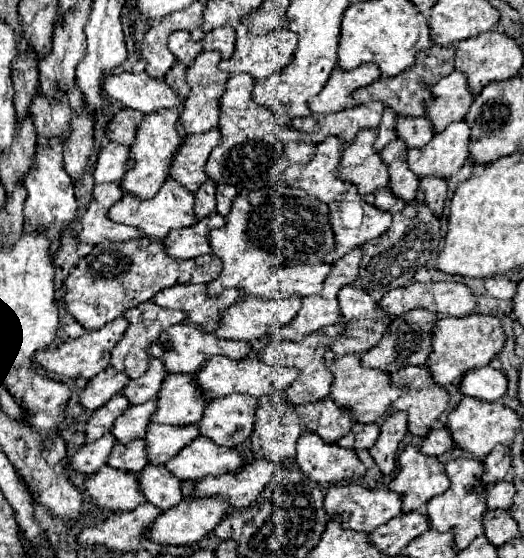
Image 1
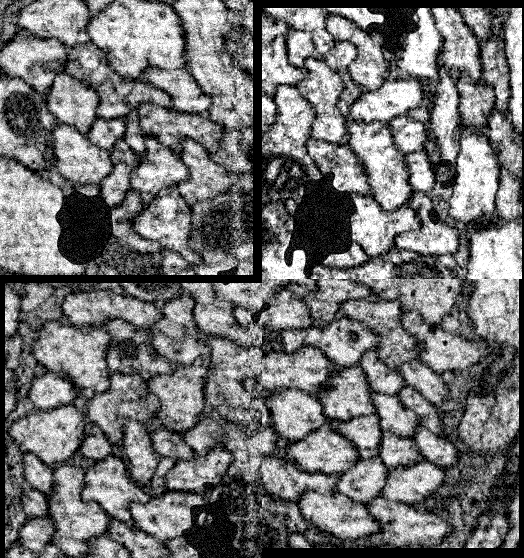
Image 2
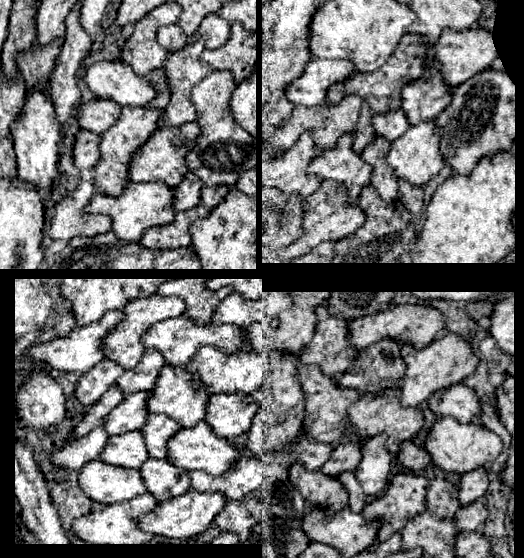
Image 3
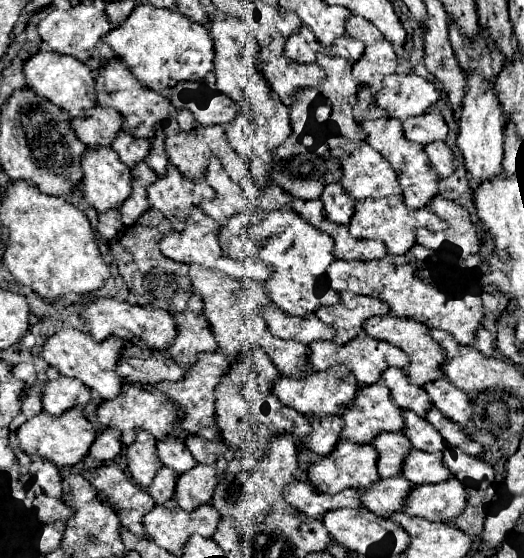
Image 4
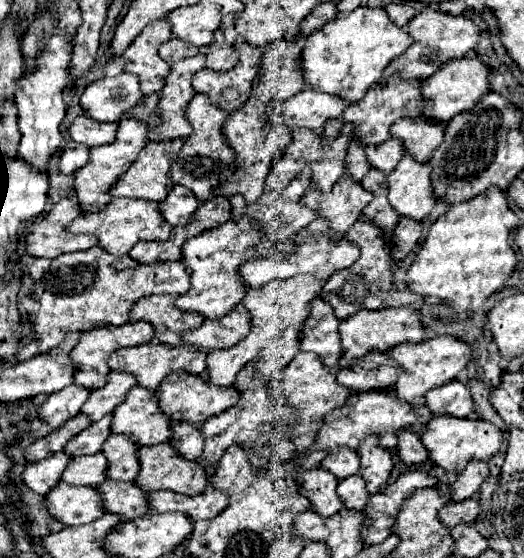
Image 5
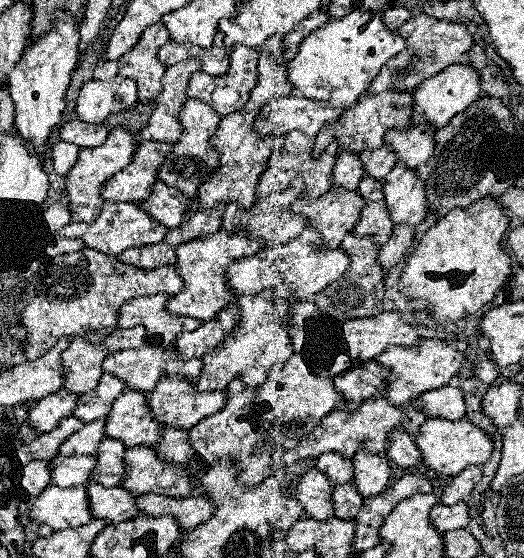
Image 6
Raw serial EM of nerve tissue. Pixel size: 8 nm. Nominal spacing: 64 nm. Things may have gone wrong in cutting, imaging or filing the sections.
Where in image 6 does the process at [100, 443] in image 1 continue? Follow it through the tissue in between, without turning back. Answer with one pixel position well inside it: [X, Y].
[31, 480]

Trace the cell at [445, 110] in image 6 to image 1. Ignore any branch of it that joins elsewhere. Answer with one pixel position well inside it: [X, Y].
[487, 58]

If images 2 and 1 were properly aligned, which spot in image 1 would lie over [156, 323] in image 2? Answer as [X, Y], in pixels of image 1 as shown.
[371, 319]

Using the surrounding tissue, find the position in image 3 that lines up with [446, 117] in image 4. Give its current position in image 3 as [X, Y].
[70, 106]

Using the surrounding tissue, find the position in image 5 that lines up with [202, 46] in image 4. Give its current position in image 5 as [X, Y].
[321, 46]

